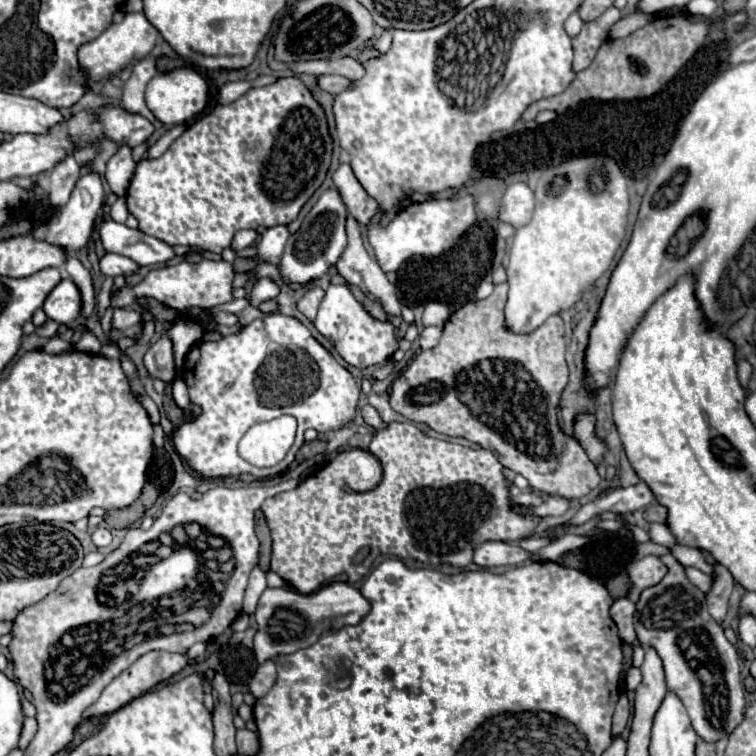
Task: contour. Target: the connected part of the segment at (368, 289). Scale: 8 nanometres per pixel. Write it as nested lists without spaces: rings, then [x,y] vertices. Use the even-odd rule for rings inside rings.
[[[348,216],[348,246],[346,252],[336,262],[338,274],[344,276],[350,284],[358,286],[370,300],[382,304],[388,316],[400,316],[400,302],[396,298],[396,286],[386,280],[386,274],[374,258],[368,256],[360,236],[360,224]]]

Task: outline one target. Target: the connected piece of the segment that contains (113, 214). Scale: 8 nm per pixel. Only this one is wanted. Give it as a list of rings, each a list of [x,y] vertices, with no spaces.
[[[118,198],[118,200],[110,206],[110,218],[112,218],[114,222],[126,222],[126,218],[128,218],[128,208],[126,208],[124,198]]]

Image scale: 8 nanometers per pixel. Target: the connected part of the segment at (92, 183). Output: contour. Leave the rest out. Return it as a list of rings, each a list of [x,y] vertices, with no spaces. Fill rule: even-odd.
[[[98,172],[80,176],[60,218],[50,224],[48,242],[64,246],[68,252],[80,250],[92,232],[94,220],[104,204],[104,188]]]

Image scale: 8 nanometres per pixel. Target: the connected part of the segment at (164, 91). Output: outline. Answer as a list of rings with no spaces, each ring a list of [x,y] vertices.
[[[174,68],[154,76],[146,88],[146,104],[152,114],[166,126],[184,124],[198,116],[208,104],[208,84],[194,68]]]

